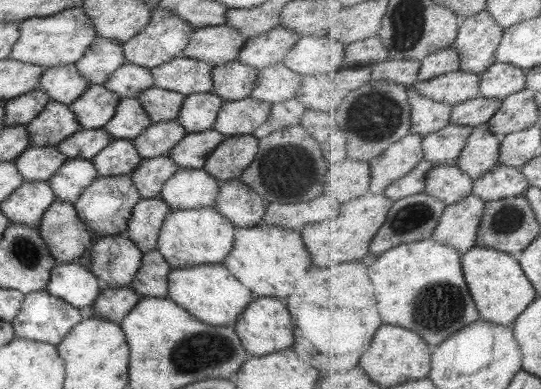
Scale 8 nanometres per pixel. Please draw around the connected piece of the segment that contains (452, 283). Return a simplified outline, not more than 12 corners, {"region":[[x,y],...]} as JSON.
{"region":[[433,237],[369,267],[385,324],[434,347],[479,321],[463,255]]}

